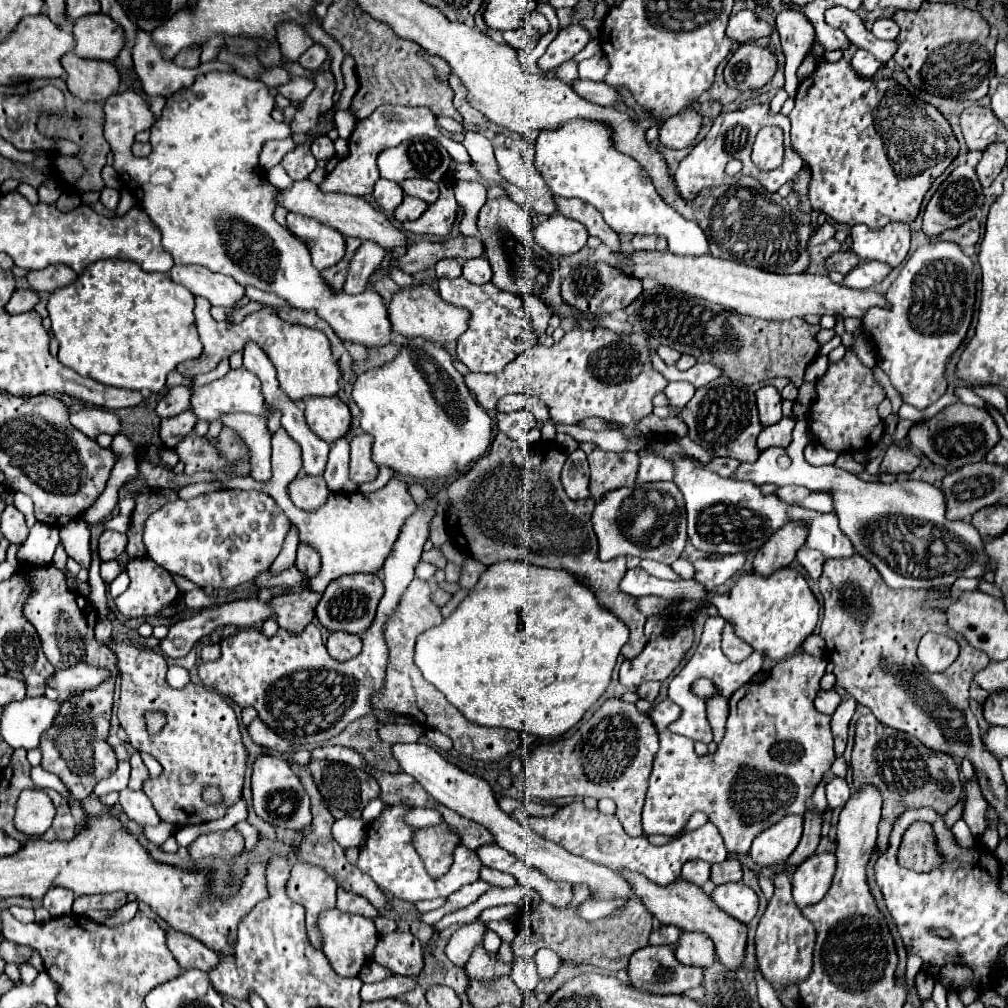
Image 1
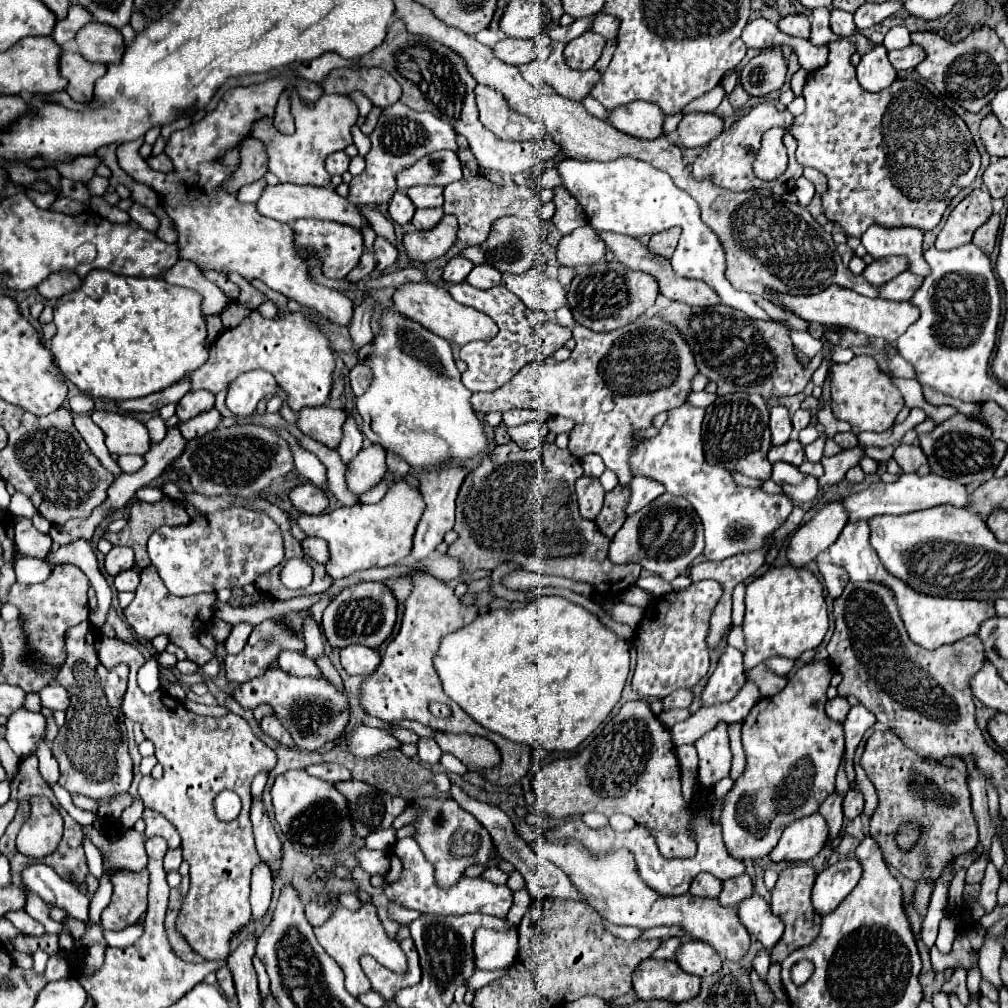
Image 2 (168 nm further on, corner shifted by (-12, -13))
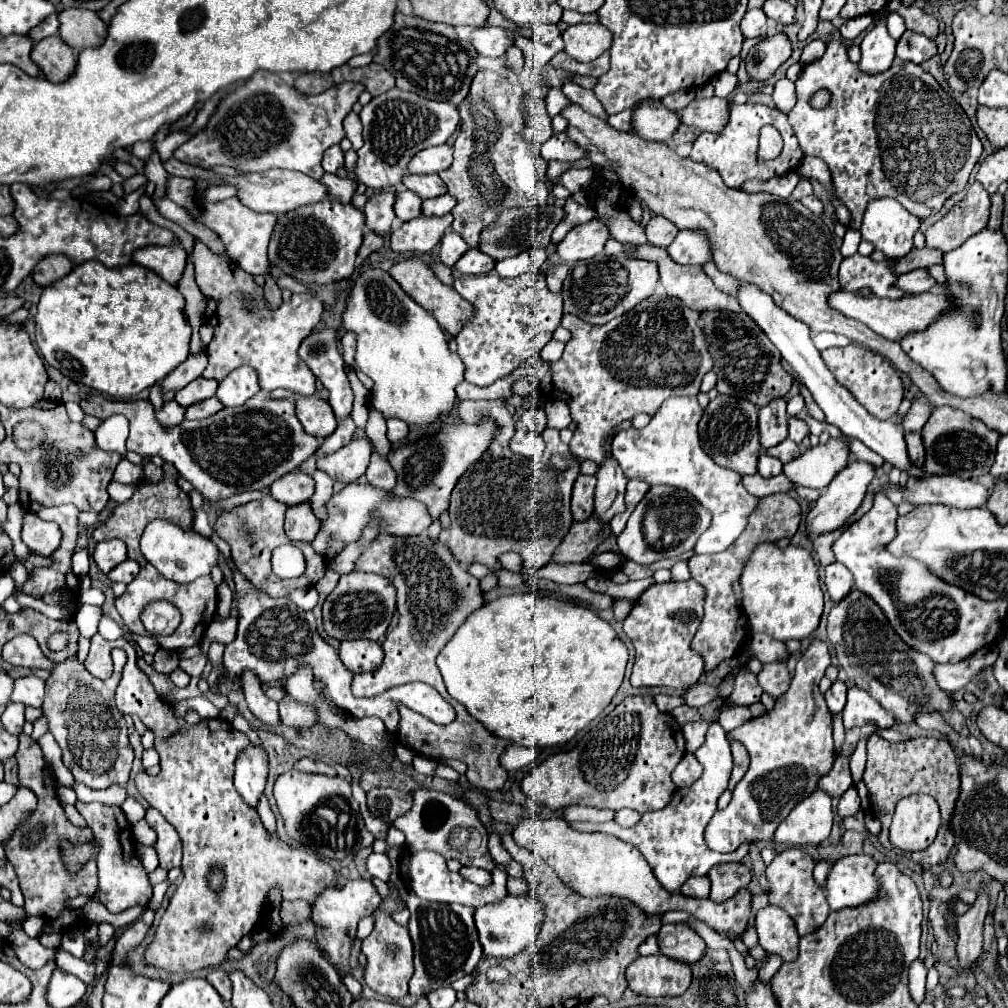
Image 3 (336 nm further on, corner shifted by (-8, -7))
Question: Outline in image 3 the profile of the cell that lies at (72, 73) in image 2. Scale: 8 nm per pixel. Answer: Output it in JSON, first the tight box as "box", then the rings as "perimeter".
{"box":[30,35,76,83],"perimeter":[[[58,35],[38,41],[30,57],[40,67],[42,75],[52,83],[64,81],[76,67],[76,51],[68,47]]]}

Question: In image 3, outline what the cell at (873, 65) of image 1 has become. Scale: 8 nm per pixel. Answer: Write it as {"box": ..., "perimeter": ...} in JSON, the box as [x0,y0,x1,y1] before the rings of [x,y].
{"box":[858,13,896,73],"perimeter":[[[886,13],[880,15],[876,25],[864,35],[860,47],[862,47],[862,59],[858,65],[862,71],[882,73],[892,65],[896,39],[892,39],[886,29]]]}

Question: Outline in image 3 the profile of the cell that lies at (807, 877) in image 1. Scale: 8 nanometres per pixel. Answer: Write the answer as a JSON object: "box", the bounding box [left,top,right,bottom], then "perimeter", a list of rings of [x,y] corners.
{"box":[826,855,880,911],"perimeter":[[[850,855],[838,859],[826,881],[826,899],[832,911],[868,905],[880,893],[880,883],[874,877],[878,861],[872,855]]]}

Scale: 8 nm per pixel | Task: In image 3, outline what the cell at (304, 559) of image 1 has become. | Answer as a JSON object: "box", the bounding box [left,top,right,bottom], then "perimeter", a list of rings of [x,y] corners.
{"box":[284,503,320,543],"perimeter":[[[300,503],[300,505],[288,507],[284,529],[286,529],[286,535],[292,541],[306,541],[306,543],[310,543],[316,537],[318,529],[320,529],[320,521],[312,513],[310,503]]]}

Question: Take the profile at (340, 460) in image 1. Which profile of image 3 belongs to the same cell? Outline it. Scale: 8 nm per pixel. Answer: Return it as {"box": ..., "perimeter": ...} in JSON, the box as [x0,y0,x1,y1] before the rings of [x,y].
{"box":[298,327,352,419],"perimeter":[[[322,327],[322,329],[314,329],[300,345],[298,349],[298,355],[302,357],[304,363],[308,363],[310,371],[322,381],[322,385],[330,391],[330,405],[336,413],[338,419],[344,419],[350,415],[352,411],[352,389],[350,389],[350,381],[346,377],[346,369],[344,369],[344,359],[342,359],[342,353],[338,349],[338,331],[332,329],[332,327]]]}

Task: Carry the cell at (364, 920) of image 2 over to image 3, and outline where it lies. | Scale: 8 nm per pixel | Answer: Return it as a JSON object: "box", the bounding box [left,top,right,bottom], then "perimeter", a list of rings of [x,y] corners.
{"box":[312,879,382,975],"perimeter":[[[348,879],[342,887],[326,889],[318,897],[318,901],[312,909],[312,919],[316,923],[318,943],[332,957],[332,961],[340,967],[342,975],[348,973],[348,955],[350,955],[350,947],[356,939],[358,921],[362,917],[370,915],[380,905],[380,901],[382,899],[380,899],[380,895],[378,895],[378,891],[370,879]]]}

